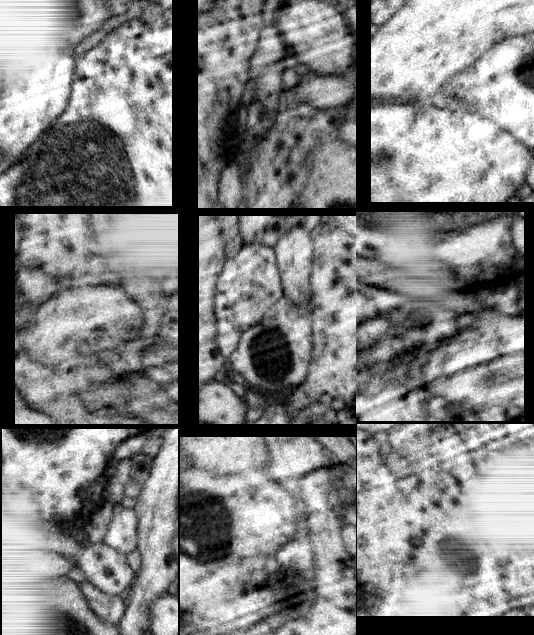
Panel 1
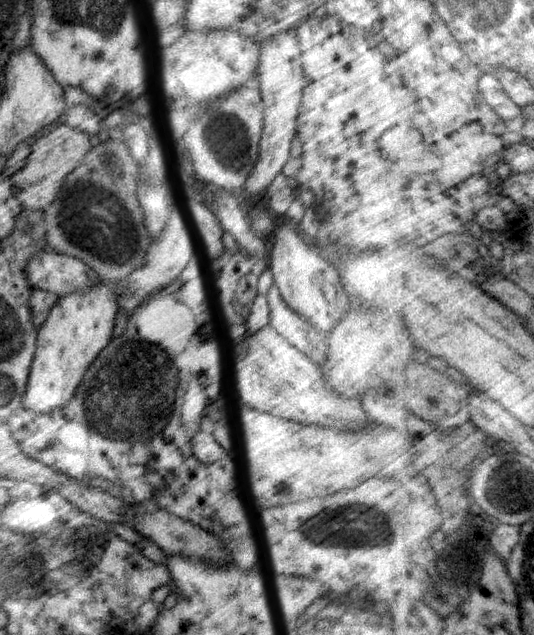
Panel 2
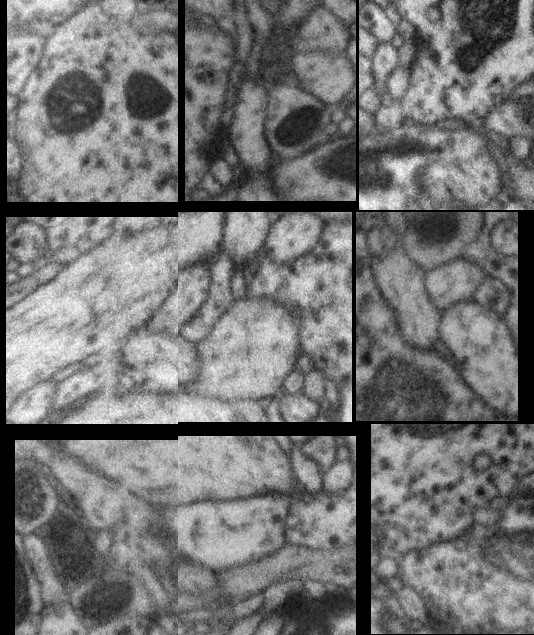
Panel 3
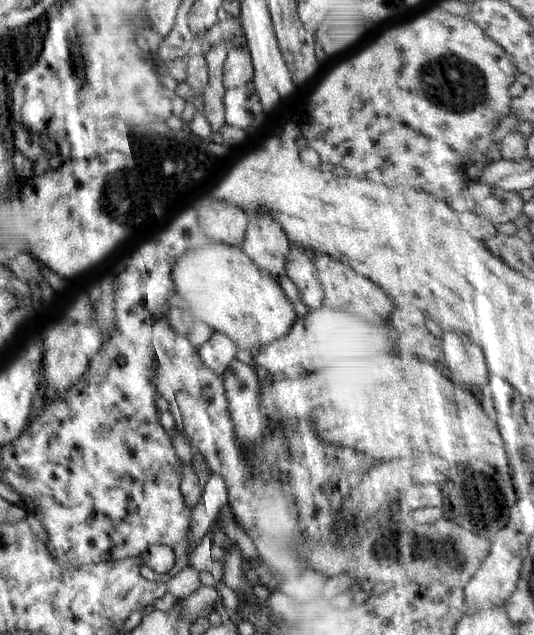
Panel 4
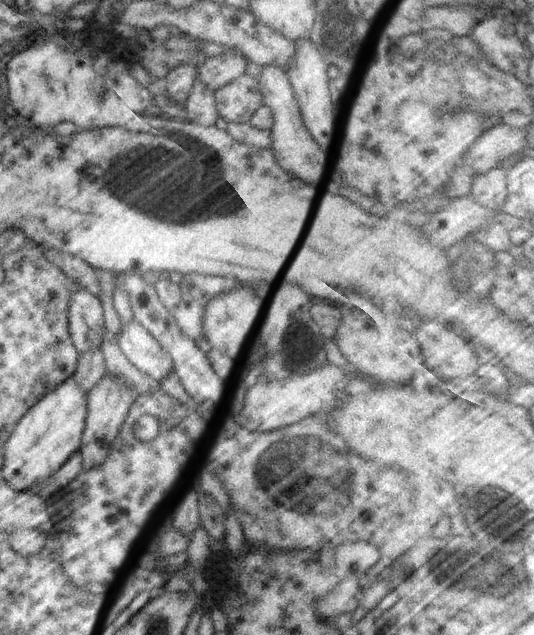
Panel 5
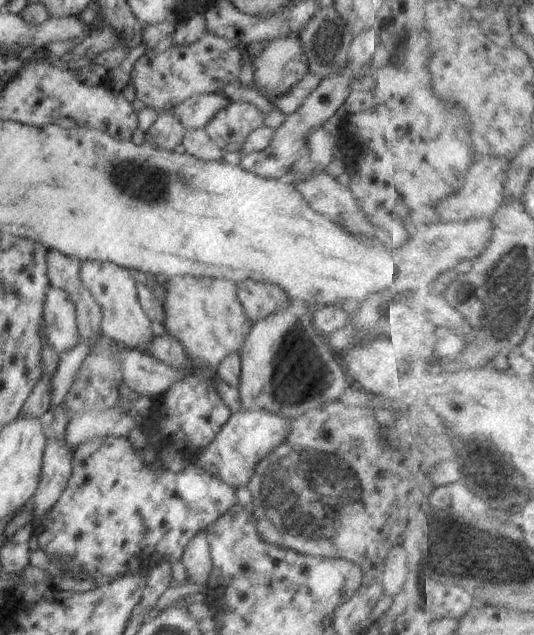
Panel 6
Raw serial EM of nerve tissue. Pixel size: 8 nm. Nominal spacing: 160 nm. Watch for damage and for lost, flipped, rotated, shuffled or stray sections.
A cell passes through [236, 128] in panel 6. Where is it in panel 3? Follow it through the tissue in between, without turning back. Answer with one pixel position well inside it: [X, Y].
[328, 76]

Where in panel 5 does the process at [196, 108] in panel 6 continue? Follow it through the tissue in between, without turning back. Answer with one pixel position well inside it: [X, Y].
[218, 70]

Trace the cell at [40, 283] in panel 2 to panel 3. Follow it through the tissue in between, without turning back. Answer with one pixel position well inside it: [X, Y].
[455, 283]

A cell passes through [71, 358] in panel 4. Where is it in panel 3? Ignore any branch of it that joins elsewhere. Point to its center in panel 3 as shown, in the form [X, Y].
[401, 280]

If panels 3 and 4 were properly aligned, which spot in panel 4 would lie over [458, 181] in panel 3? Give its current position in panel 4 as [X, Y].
[103, 224]

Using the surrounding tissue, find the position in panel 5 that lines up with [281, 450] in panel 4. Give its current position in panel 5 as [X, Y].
[288, 479]

